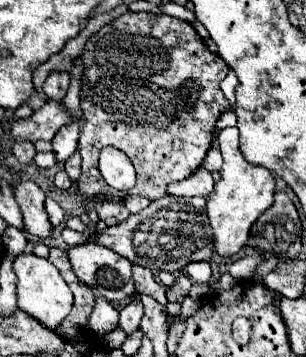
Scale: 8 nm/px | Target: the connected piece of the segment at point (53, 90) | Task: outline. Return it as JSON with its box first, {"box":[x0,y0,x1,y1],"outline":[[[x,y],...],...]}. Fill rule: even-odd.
{"box":[43,72,71,100],"outline":[[[51,72],[43,84],[43,92],[49,100],[63,100],[69,88],[71,76],[67,72]]]}

